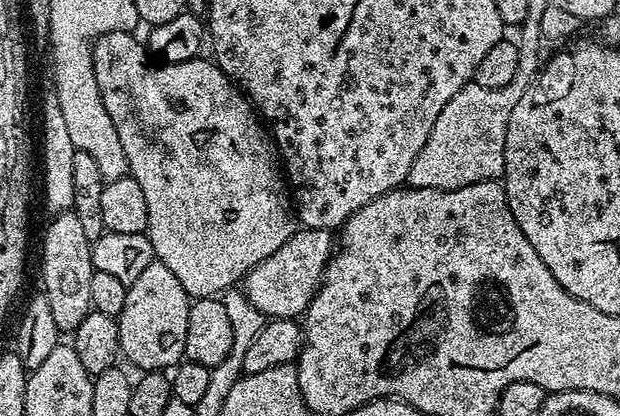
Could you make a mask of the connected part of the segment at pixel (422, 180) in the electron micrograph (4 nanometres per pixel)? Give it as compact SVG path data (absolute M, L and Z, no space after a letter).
M519 79L499 88L471 82L452 94L452 102L440 110L440 118L436 118L436 126L432 126L428 134L428 142L424 142L420 154L416 154L406 184L412 188L456 190L476 182L498 180L504 173L504 138L508 134L508 118L512 106L524 98L525 89L526 84Z

